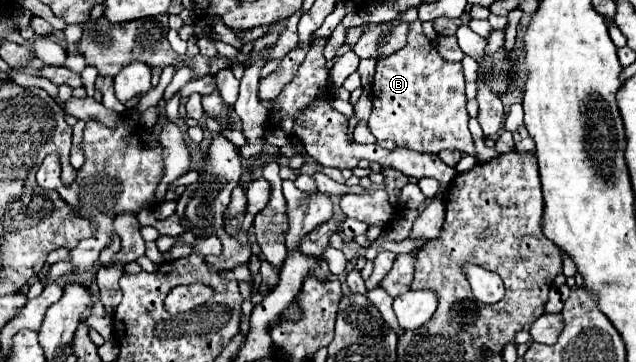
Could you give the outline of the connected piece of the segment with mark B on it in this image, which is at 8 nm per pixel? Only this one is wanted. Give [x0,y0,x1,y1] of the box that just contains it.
[367,20,475,156]

